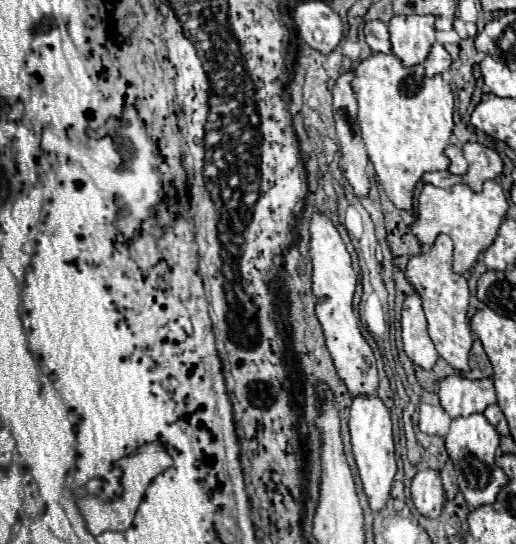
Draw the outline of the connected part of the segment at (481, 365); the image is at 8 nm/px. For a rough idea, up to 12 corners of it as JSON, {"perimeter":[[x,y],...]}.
{"perimeter":[[476,338],[470,350],[470,372],[464,376],[490,378],[492,364]]}

